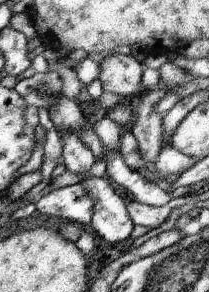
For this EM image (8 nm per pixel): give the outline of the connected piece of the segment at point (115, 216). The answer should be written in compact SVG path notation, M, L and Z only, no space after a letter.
M107 177L85 180L83 188L94 200L94 213L90 227L109 244L123 242L134 229L127 202L115 192Z

